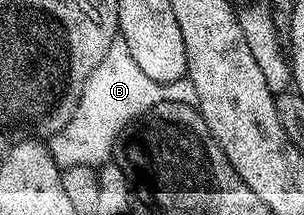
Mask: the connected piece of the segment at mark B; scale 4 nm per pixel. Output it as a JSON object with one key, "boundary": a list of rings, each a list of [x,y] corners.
{"boundary":[[[117,35],[114,43],[110,43],[110,51],[106,51],[106,59],[102,59],[102,63],[98,63],[98,67],[94,67],[90,79],[86,79],[86,87],[82,87],[82,99],[78,99],[78,107],[74,111],[70,123],[66,123],[66,127],[62,127],[62,131],[51,138],[52,158],[56,160],[61,170],[78,167],[79,165],[100,167],[105,162],[111,162],[114,157],[116,141],[120,138],[120,133],[125,127],[139,122],[141,120],[139,117],[143,113],[144,116],[151,114],[152,108],[160,105],[163,101],[195,106],[196,92],[194,91],[194,83],[187,79],[166,83],[165,85],[154,83],[154,79],[149,79],[140,70],[138,63],[134,63],[134,55],[130,55],[130,47],[126,47],[124,38]]]}

